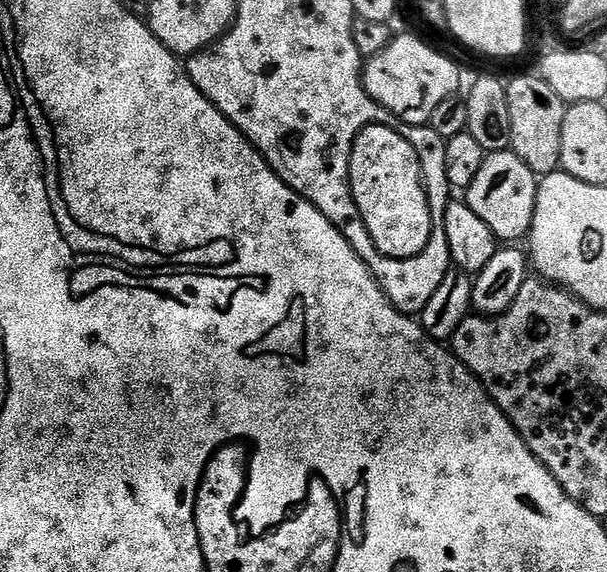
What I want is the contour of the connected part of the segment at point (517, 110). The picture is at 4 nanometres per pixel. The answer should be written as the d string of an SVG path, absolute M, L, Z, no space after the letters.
M541 76L518 77L506 85L508 119L510 120L510 149L539 178L559 172L562 164L560 135L564 131L567 104L558 98Z

